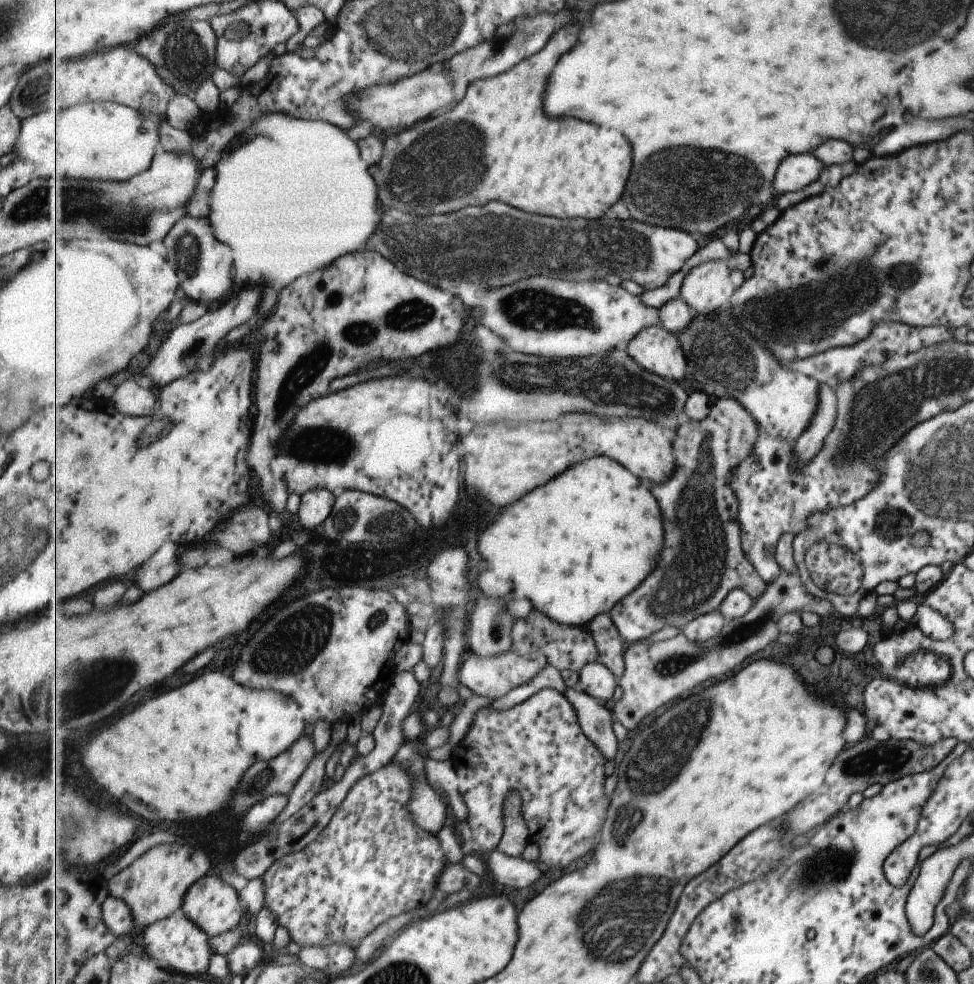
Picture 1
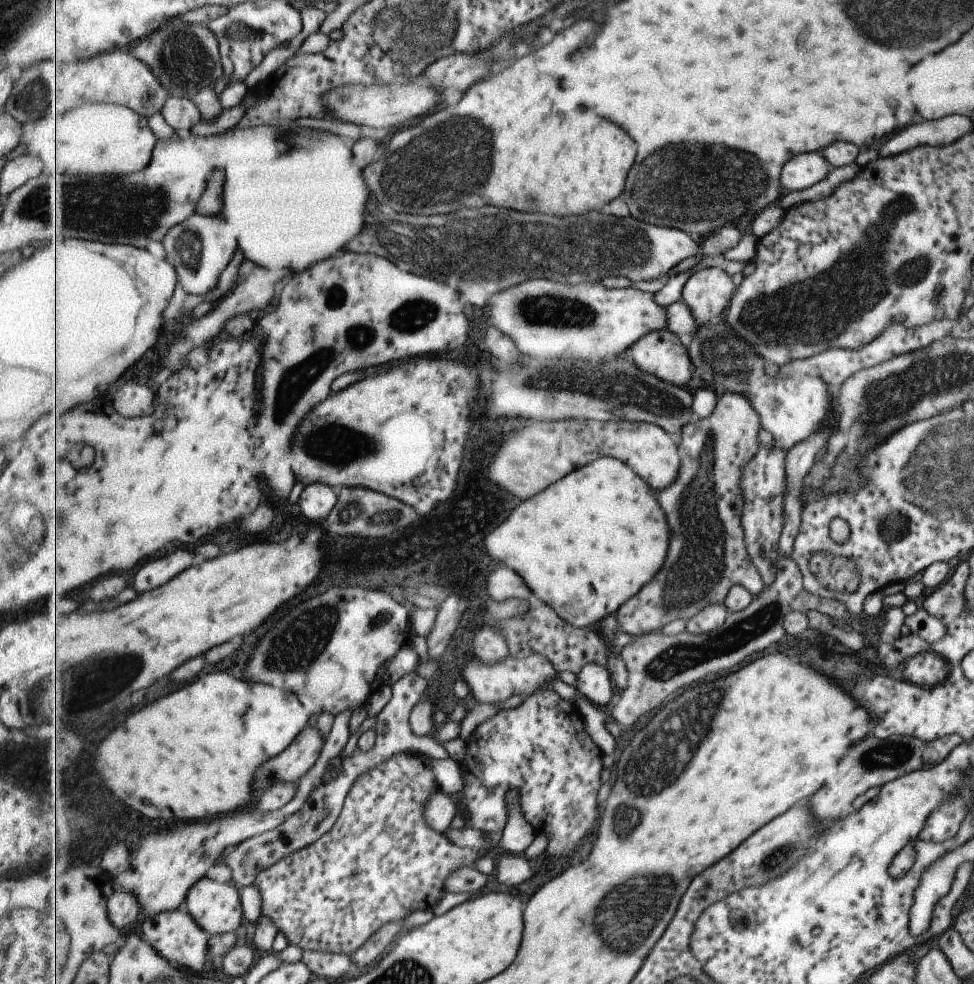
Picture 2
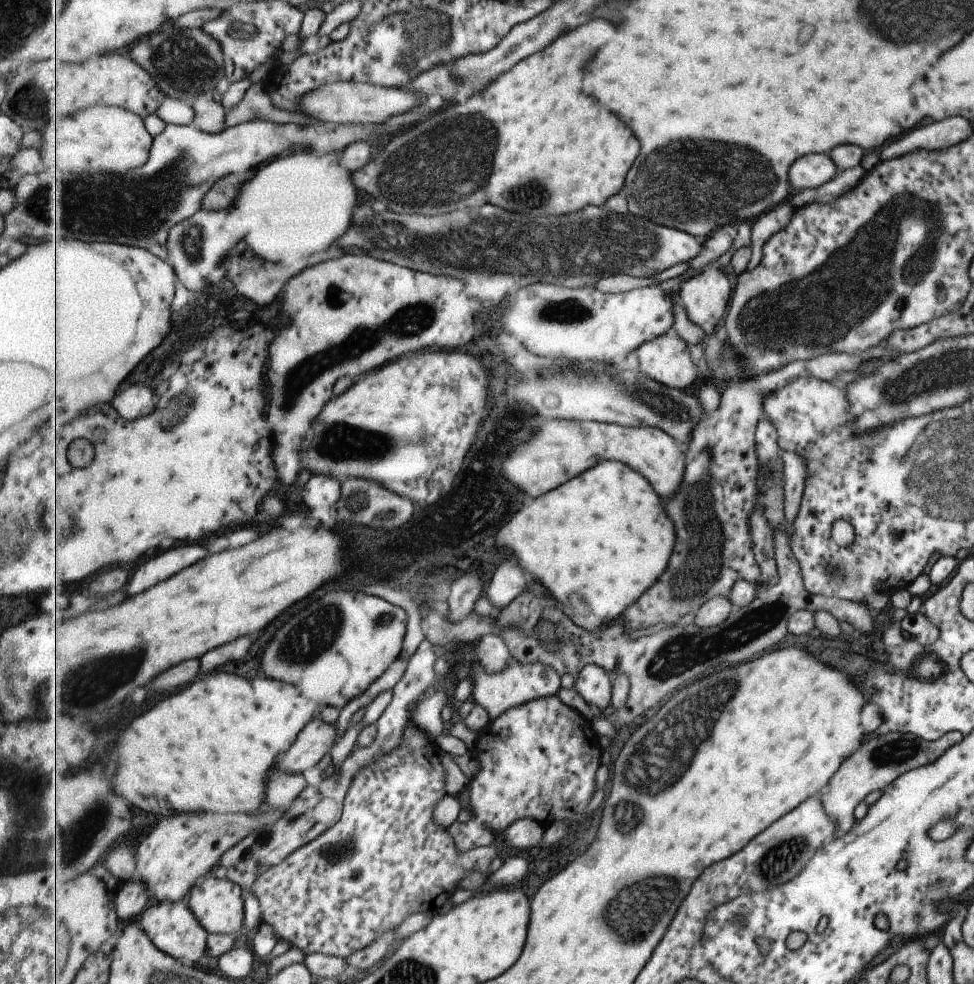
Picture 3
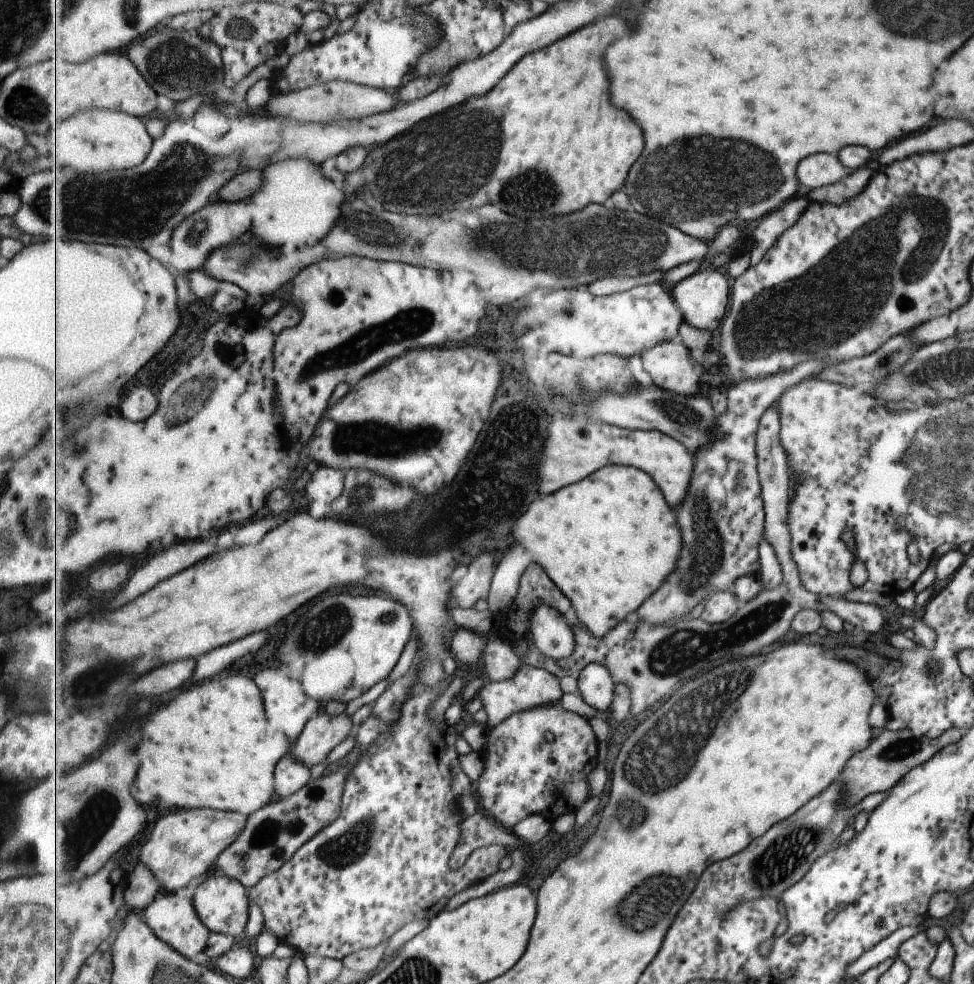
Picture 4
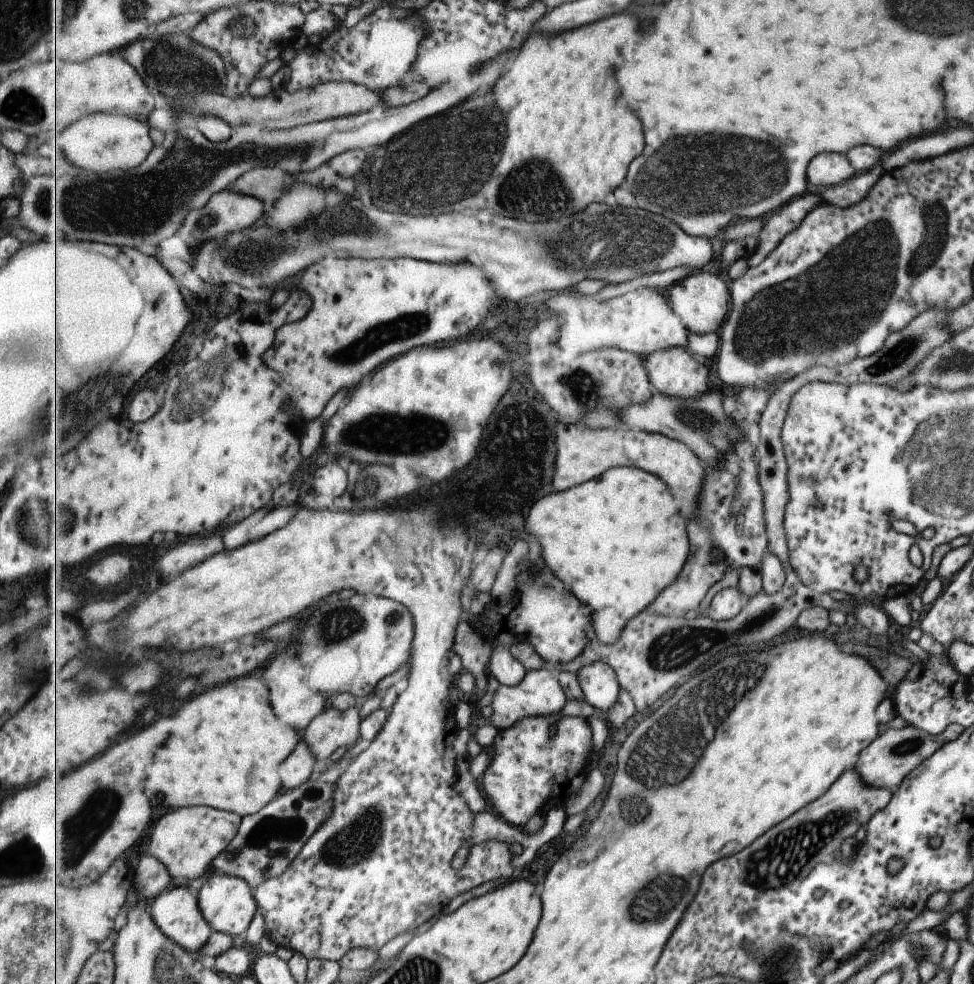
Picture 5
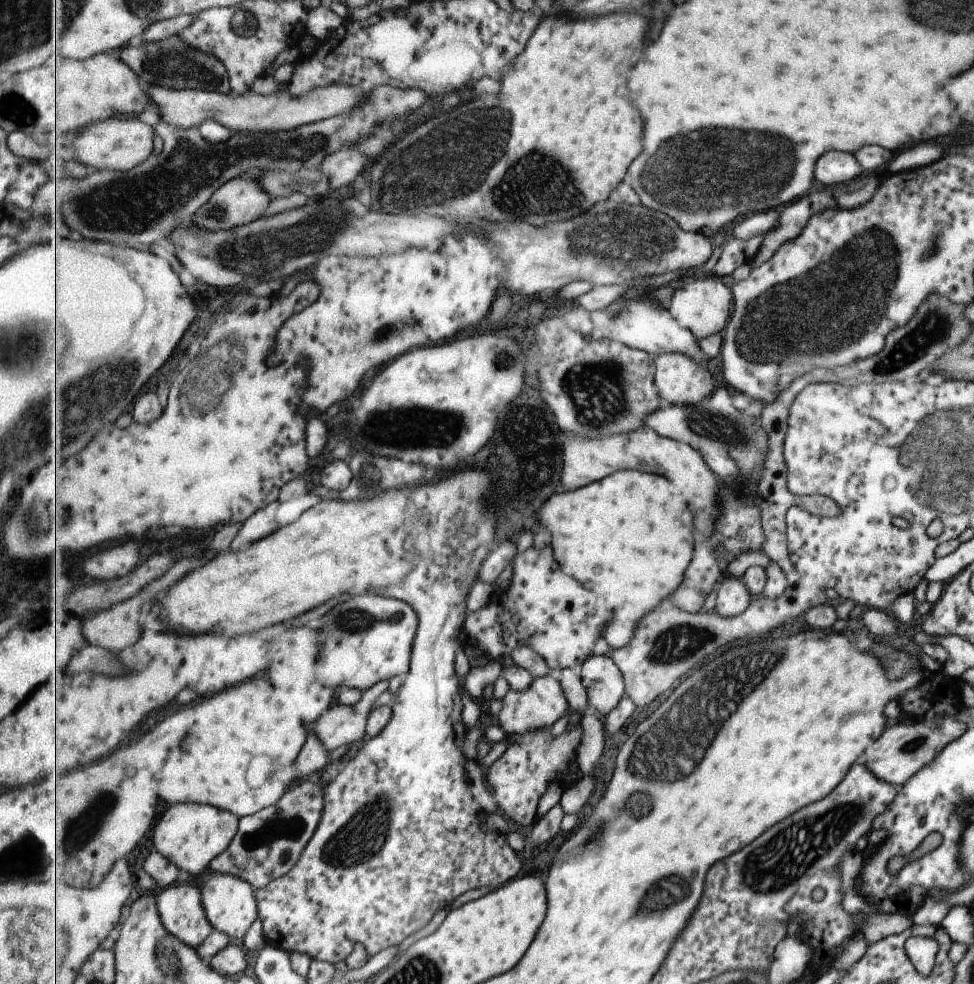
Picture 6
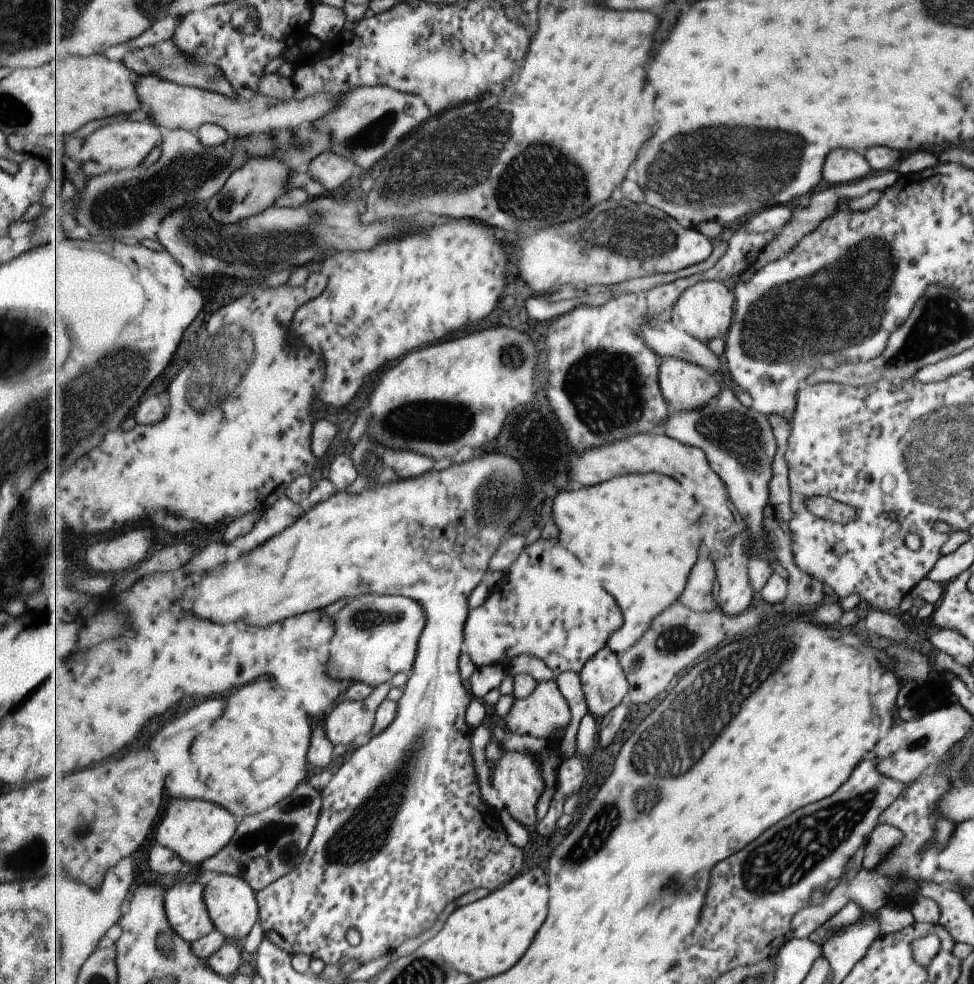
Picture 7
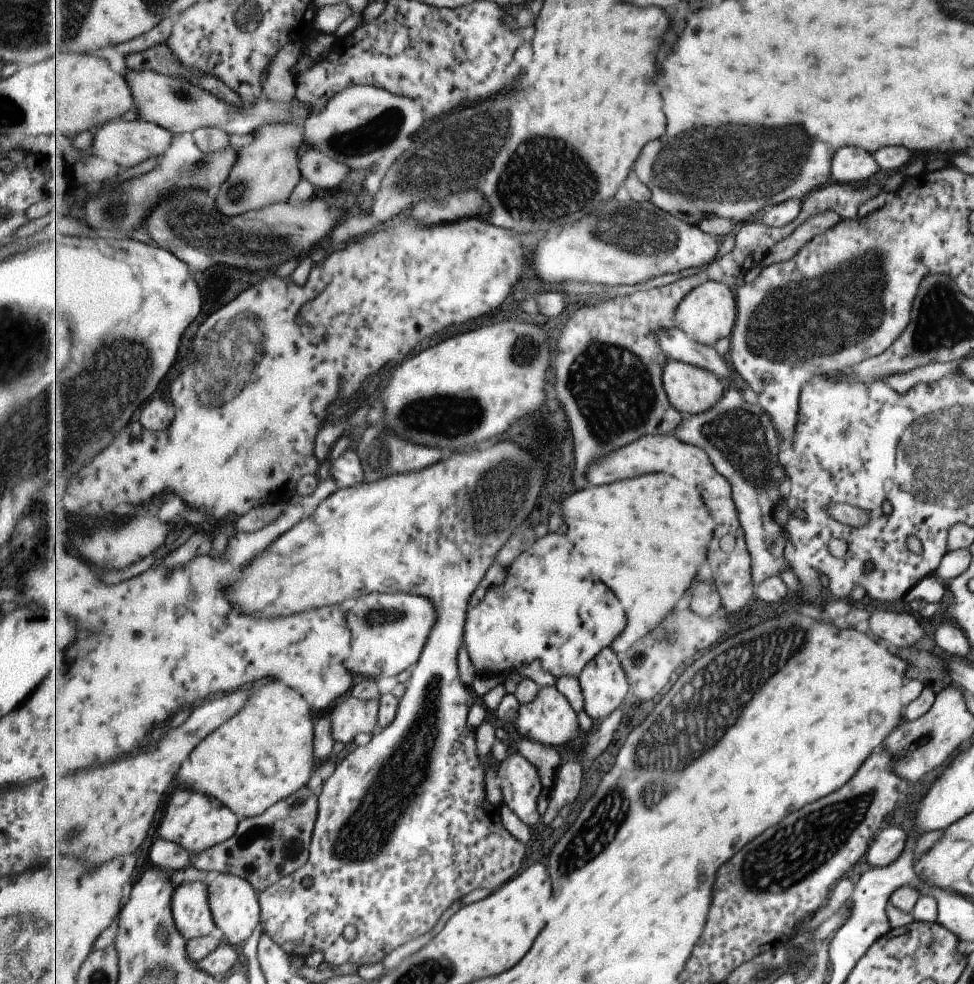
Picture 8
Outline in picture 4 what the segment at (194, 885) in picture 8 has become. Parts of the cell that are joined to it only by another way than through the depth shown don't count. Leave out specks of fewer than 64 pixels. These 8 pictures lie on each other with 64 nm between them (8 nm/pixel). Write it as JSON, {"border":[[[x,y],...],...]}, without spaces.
{"border":[[[163,893],[145,908],[144,914],[145,922],[151,926],[157,938],[161,938],[165,944],[173,946],[188,958],[195,958],[199,952],[205,950],[205,946],[208,946],[211,932],[197,914],[196,907],[193,906],[193,898]]]}

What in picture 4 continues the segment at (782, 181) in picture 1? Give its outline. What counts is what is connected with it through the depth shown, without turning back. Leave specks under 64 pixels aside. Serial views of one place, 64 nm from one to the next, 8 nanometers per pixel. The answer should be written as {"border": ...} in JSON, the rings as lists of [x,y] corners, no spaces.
{"border":[[[813,154],[797,166],[797,178],[808,190],[835,184],[848,173],[833,154]]]}

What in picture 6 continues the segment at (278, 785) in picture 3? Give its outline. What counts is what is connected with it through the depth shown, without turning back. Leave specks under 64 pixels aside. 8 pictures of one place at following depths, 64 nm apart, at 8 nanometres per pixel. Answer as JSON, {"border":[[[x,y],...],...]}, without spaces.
{"border":[[[315,732],[309,734],[307,744],[303,746],[303,750],[295,762],[295,781],[300,782],[316,771],[322,773],[325,766],[332,762],[329,754],[329,750],[317,738],[317,734]]]}

